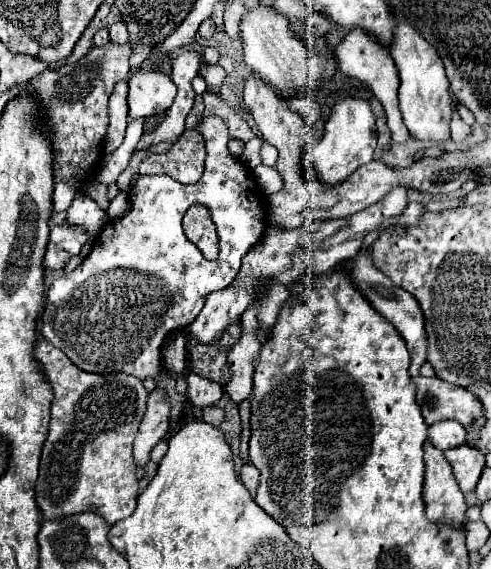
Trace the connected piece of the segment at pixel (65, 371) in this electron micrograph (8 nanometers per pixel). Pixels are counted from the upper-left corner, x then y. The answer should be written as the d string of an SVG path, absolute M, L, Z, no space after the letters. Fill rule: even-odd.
M44 338L38 340L34 354L36 360L44 366L46 378L54 390L50 430L42 448L40 476L36 482L36 502L42 510L44 520L70 516L84 510L94 510L102 514L110 526L128 518L134 512L138 498L138 468L132 460L132 442L136 438L138 424L142 422L142 416L146 412L146 388L134 376L84 372L76 364L72 364L62 350L50 346L50 342L46 342Z

